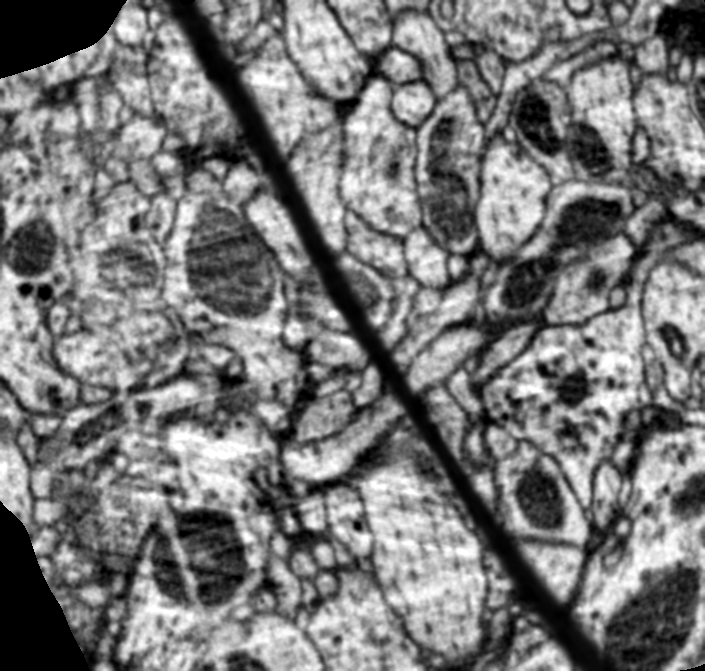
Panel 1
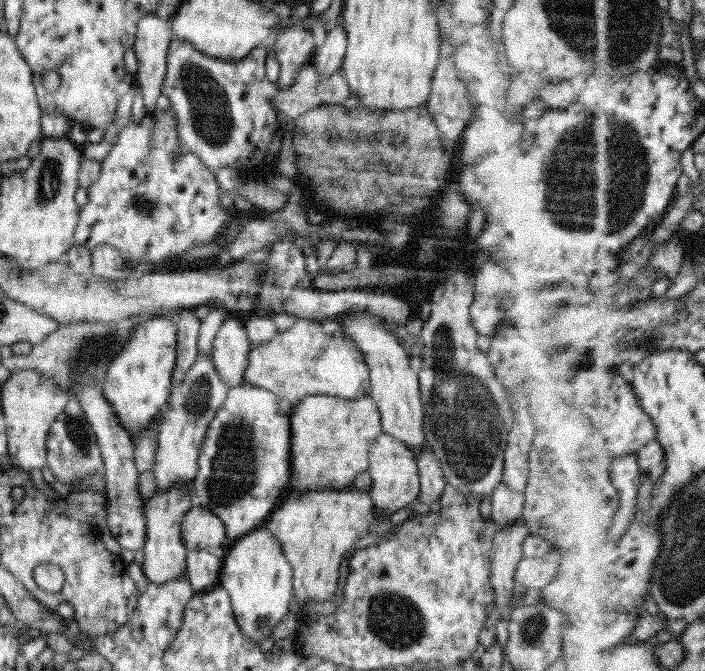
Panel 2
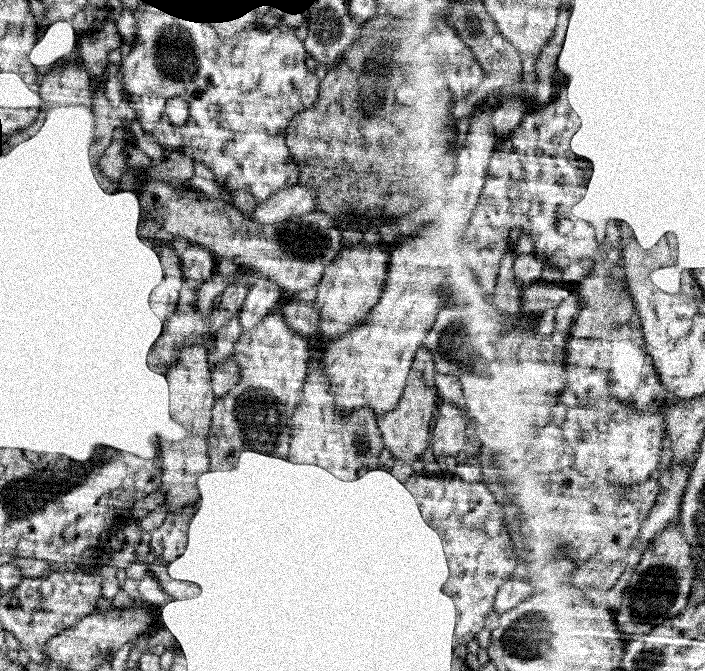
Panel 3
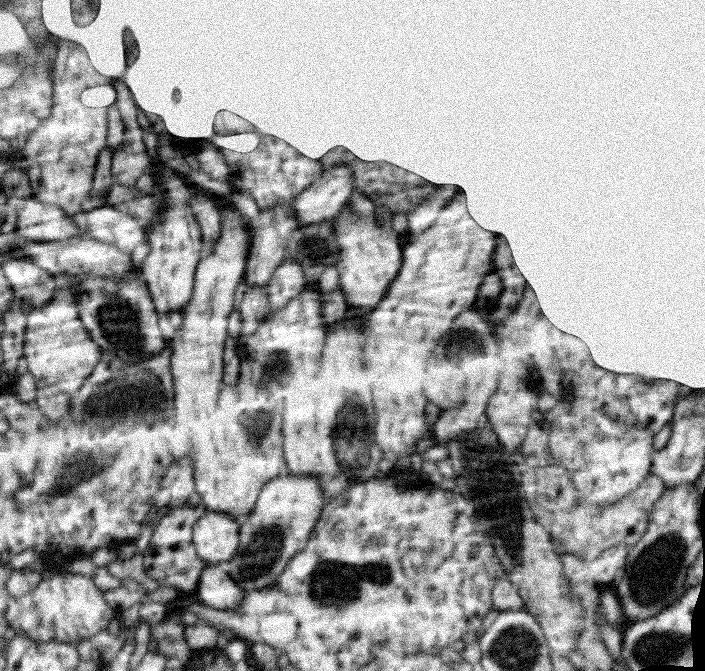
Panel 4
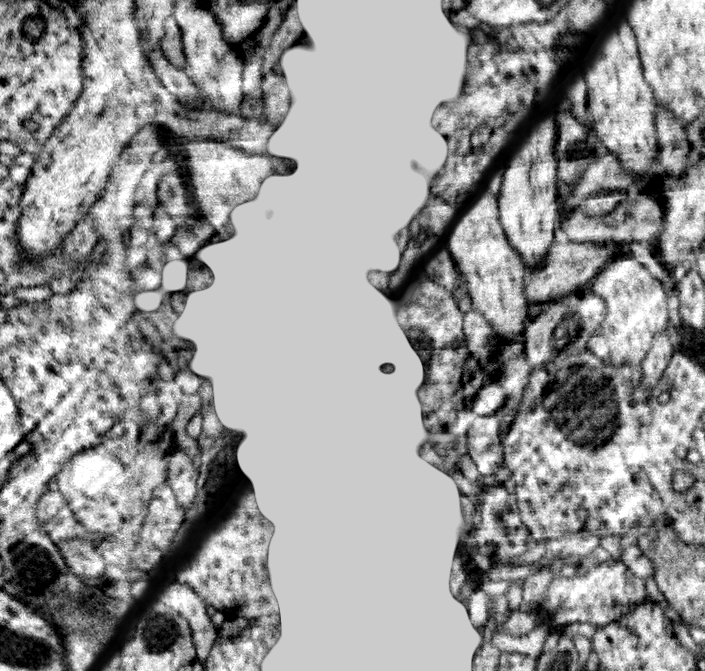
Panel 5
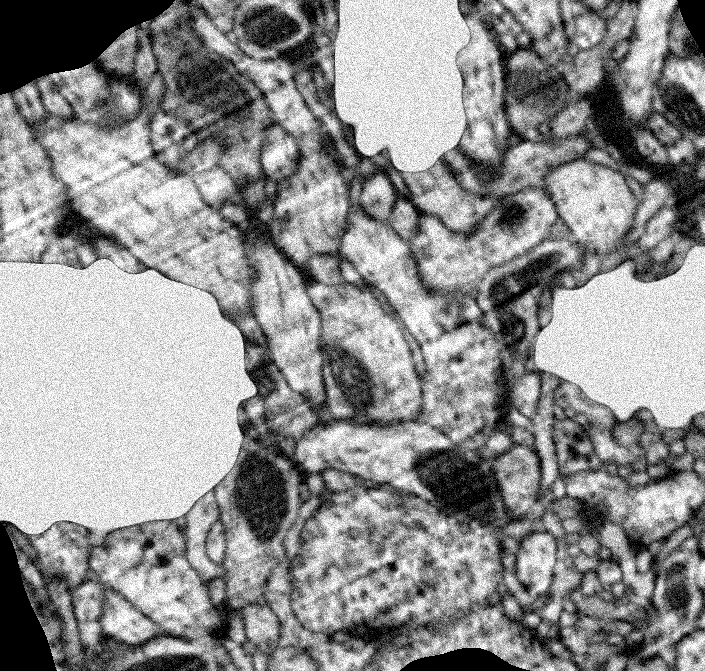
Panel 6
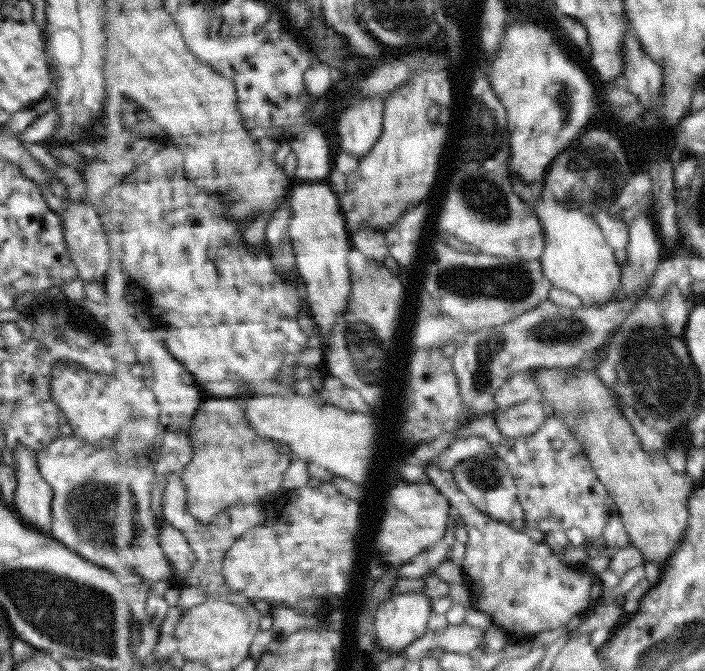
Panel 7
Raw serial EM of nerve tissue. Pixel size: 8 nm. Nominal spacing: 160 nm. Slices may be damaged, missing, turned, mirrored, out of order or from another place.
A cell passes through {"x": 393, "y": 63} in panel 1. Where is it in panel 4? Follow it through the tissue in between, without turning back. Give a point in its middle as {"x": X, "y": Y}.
{"x": 214, "y": 590}

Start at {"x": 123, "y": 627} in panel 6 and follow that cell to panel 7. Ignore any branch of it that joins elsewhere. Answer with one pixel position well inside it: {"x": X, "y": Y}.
{"x": 33, "y": 497}

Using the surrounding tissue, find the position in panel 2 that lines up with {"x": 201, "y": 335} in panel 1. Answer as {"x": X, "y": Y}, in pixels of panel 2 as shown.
{"x": 512, "y": 374}

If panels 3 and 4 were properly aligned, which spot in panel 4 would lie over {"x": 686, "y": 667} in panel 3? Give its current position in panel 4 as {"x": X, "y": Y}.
{"x": 672, "y": 659}

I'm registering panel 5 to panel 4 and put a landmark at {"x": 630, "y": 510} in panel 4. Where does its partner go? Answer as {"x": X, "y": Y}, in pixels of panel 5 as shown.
{"x": 83, "y": 525}

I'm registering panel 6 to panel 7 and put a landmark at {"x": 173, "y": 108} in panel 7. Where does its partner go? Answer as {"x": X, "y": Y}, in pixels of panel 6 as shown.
{"x": 90, "y": 189}

